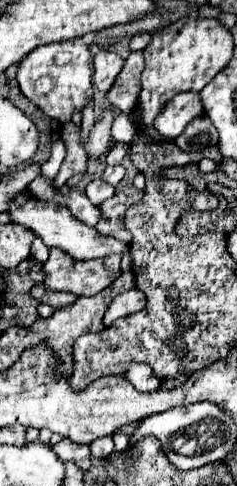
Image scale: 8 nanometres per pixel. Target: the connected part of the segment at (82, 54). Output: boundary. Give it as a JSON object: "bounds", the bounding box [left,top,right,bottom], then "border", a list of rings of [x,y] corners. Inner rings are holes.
{"bounds":[18,37,92,123],"border":[[[82,37],[62,41],[62,43],[48,43],[46,47],[38,47],[22,59],[18,65],[18,85],[20,91],[26,95],[28,101],[40,105],[44,113],[58,119],[60,123],[72,117],[74,109],[82,109],[86,101],[92,97],[92,53]]]}

